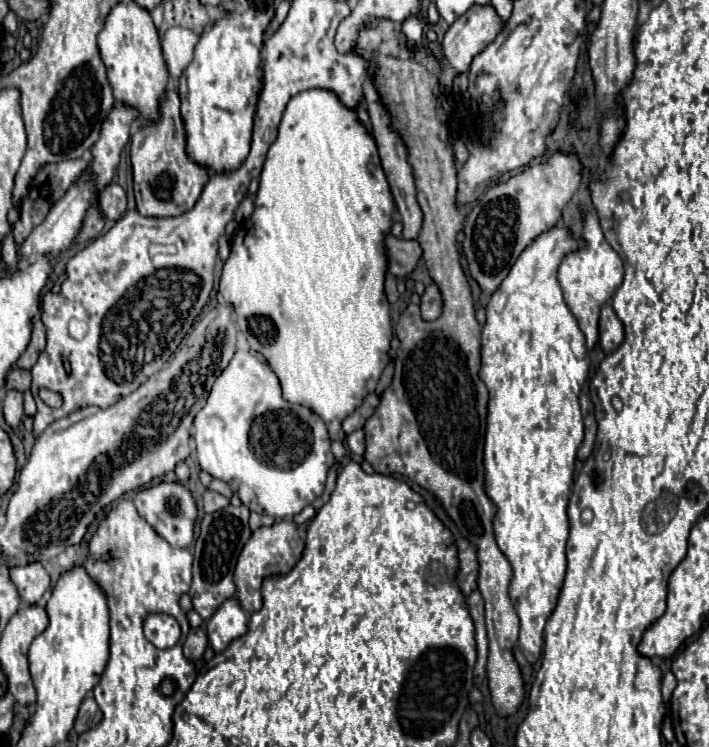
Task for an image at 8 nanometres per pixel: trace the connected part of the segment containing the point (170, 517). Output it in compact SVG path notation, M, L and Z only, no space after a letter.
M160 482L150 488L144 488L134 498L138 514L156 530L158 536L170 538L174 548L188 548L194 540L194 522L198 516L196 500L192 492L180 482Z

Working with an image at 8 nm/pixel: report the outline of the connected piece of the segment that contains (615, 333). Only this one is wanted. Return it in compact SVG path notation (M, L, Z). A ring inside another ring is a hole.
M606 302L600 310L600 348L610 354L616 350L624 340L624 326L618 320L616 312L612 310L612 304Z

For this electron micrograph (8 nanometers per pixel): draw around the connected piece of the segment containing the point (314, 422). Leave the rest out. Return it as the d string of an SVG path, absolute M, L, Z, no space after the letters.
M248 348L238 350L228 368L214 382L206 406L194 418L194 440L202 470L228 482L244 506L274 518L296 516L304 506L312 504L324 492L326 474L334 466L326 424L310 408L286 402L282 398L280 380L264 356L256 356L256 352Z

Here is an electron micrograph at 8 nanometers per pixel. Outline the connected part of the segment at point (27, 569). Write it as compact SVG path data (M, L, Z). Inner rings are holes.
M40 562L10 568L10 578L16 584L22 602L36 604L50 586L50 576Z

